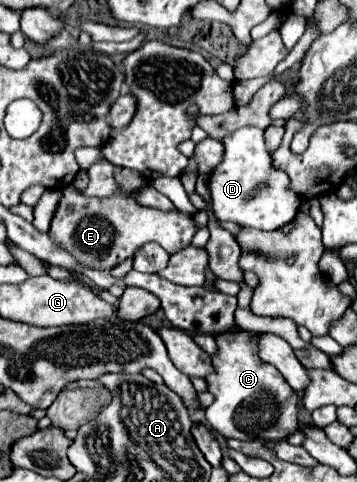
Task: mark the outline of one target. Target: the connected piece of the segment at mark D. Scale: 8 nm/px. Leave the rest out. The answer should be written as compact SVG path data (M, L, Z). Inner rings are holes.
M248 126L228 134L222 142L224 158L208 176L212 210L216 218L220 222L230 220L260 230L276 230L292 222L292 216L298 210L298 198L292 190L288 190L288 174L282 170L272 170L270 154L264 148L264 132ZM264 182L268 182L268 186L264 186ZM256 186L264 186L264 190L256 194Z

